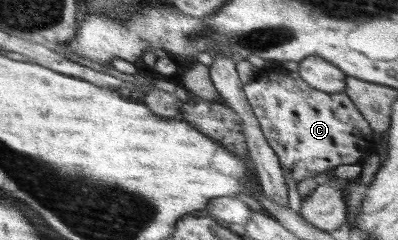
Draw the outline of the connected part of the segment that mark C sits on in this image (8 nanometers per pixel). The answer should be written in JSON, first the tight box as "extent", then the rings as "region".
{"extent":[244,72,379,182],"region":[[[269,72],[266,76],[245,84],[244,92],[266,142],[280,160],[282,170],[287,170],[297,182],[305,177],[320,179],[325,172],[341,164],[360,163],[364,156],[377,150],[379,137],[344,92],[329,94],[315,90],[303,82],[297,72]]]}

